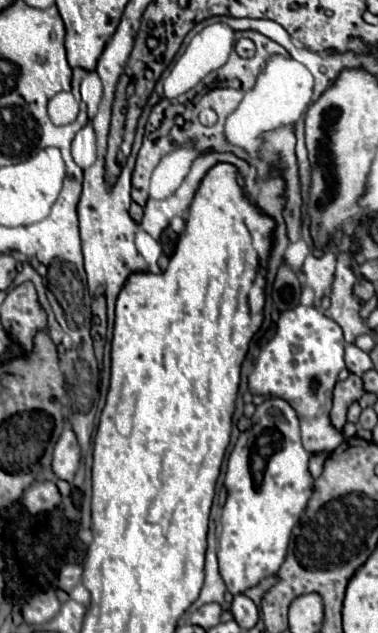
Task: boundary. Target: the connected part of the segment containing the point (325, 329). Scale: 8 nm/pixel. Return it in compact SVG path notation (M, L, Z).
M301 304L281 312L273 340L269 340L261 350L255 370L249 374L249 390L253 394L273 394L295 408L301 420L303 446L311 454L325 450L331 452L343 442L343 434L329 422L333 386L337 382L337 374L345 368L343 348L345 340L341 328L317 308Z

